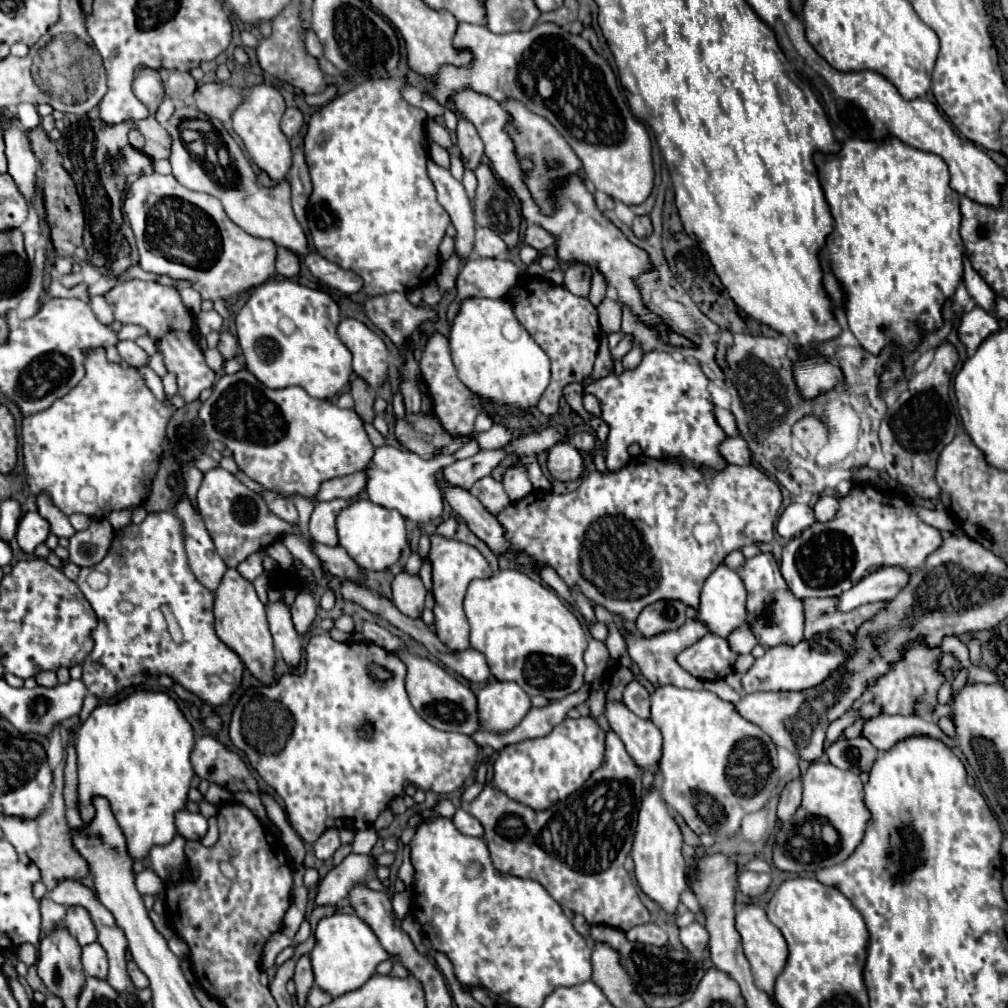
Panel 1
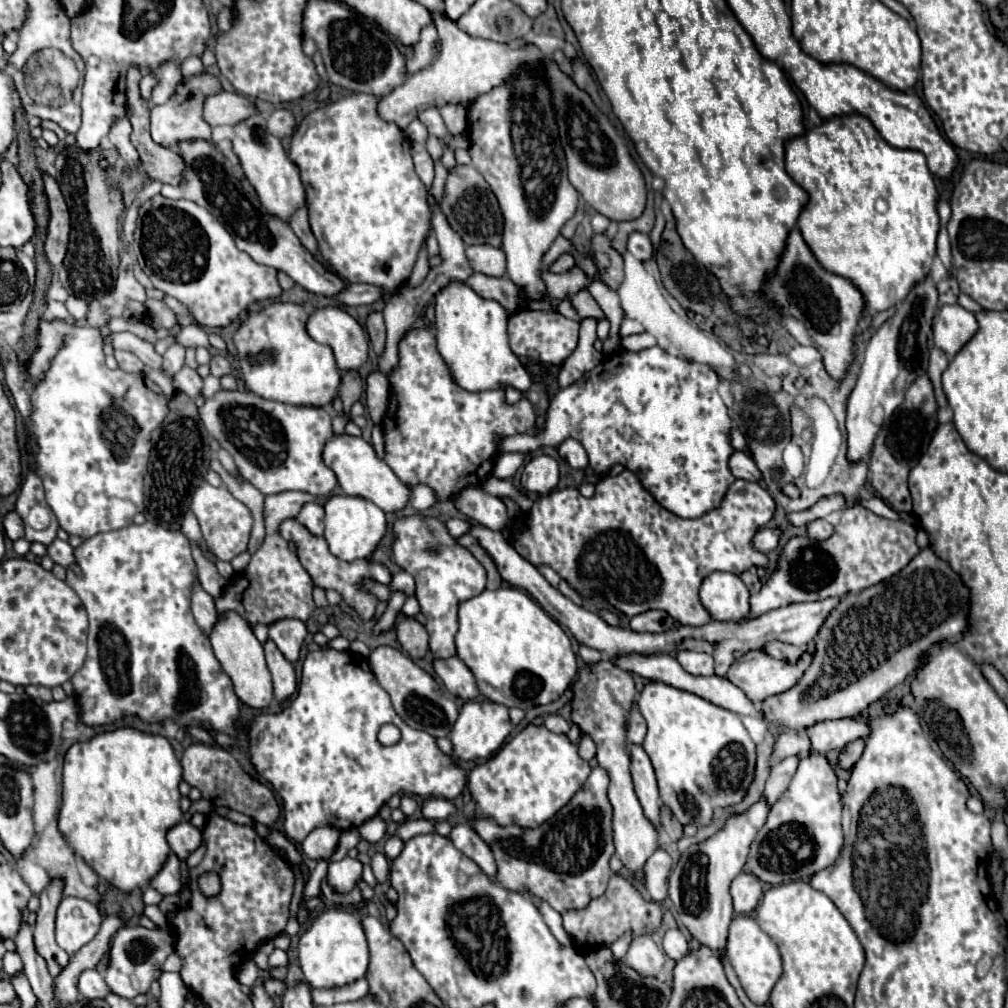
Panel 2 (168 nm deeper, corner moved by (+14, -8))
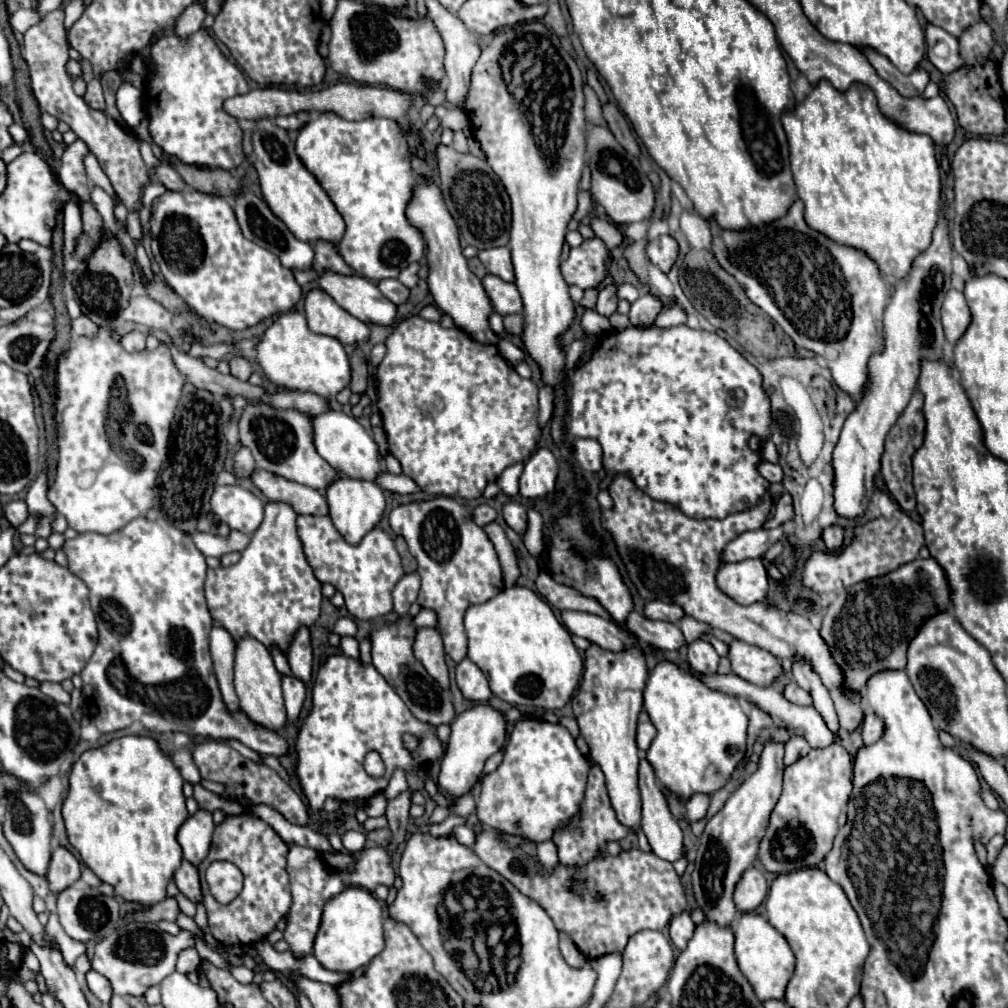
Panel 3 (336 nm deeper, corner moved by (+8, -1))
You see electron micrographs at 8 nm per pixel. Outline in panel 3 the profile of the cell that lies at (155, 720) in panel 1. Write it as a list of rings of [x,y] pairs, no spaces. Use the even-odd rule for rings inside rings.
[[[122,736],[112,742],[86,750],[72,766],[70,792],[62,806],[66,834],[80,852],[84,864],[102,880],[114,886],[116,896],[142,906],[166,898],[166,884],[182,862],[182,848],[176,842],[180,824],[188,818],[186,798],[182,794],[184,778],[172,758],[162,752],[158,742],[148,736]]]

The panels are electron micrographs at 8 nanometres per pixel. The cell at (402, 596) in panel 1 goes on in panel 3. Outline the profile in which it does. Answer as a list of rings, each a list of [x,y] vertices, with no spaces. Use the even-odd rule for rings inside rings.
[[[416,628],[414,640],[416,658],[424,664],[428,674],[442,686],[448,688],[448,670],[444,662],[444,646],[442,636],[436,628]]]

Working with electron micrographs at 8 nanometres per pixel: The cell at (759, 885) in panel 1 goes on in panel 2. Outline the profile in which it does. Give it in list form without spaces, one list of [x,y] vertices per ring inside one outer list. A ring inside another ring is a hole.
[[[740,873],[732,881],[732,899],[734,899],[734,911],[738,915],[746,915],[756,909],[758,901],[762,897],[760,879],[750,873]]]

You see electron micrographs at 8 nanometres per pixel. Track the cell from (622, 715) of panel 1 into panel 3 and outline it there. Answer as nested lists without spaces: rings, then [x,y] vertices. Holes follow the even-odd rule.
[[[640,760],[640,792],[642,792],[642,830],[648,836],[652,852],[668,862],[678,860],[682,850],[682,830],[672,818],[666,798],[656,782],[652,766]]]

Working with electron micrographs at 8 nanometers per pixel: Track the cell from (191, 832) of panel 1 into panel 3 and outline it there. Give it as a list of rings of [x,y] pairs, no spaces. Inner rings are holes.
[[[198,810],[194,816],[188,816],[178,830],[178,844],[184,850],[184,858],[190,864],[200,864],[210,848],[214,822],[208,810]]]

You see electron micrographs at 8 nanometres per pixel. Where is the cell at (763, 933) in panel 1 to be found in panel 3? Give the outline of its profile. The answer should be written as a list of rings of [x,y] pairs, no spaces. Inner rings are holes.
[[[744,912],[740,916],[740,920],[732,926],[732,932],[736,938],[734,952],[736,952],[738,968],[742,970],[746,980],[752,984],[756,996],[762,1002],[770,1000],[770,998],[782,1000],[786,984],[794,972],[794,954],[790,950],[786,938],[774,926],[770,926],[770,922],[766,918],[762,918],[756,912]]]

